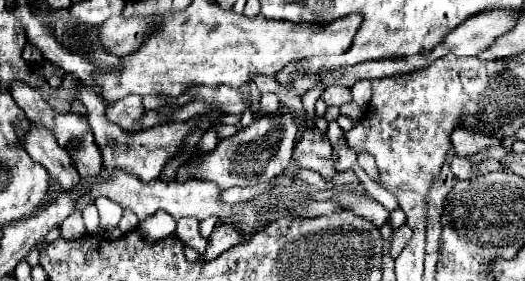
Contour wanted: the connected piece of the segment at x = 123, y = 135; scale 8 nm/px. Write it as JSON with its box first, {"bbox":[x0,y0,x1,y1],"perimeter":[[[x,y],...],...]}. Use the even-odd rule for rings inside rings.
{"bbox":[75,81,191,183],"perimeter":[[[77,81],[75,93],[77,93],[77,99],[87,109],[89,125],[91,125],[95,141],[97,141],[101,153],[103,153],[103,167],[99,171],[101,181],[103,179],[109,181],[115,171],[131,173],[131,175],[139,177],[143,183],[149,183],[151,179],[157,179],[163,165],[179,149],[179,143],[183,141],[183,135],[187,135],[187,131],[191,131],[191,125],[187,125],[187,123],[161,123],[161,125],[151,127],[151,129],[143,129],[143,131],[137,131],[137,133],[127,133],[117,123],[107,119],[107,115],[105,115],[107,105],[101,101],[99,93],[93,87],[85,85],[83,81]]]}

